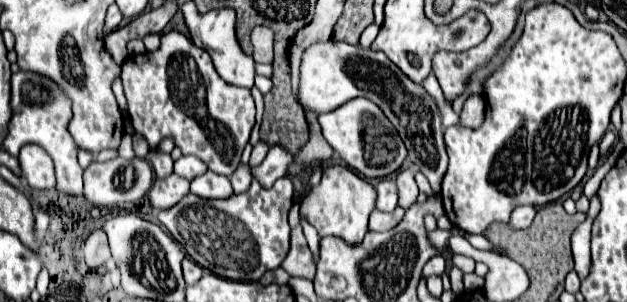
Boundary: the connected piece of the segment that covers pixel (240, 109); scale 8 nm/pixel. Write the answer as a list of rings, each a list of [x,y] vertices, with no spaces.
[[[171,30],[167,34],[161,34],[161,46],[155,52],[145,52],[135,58],[127,58],[121,72],[121,84],[129,102],[133,128],[135,132],[147,138],[149,148],[157,148],[163,138],[173,136],[175,144],[185,156],[193,154],[201,158],[209,170],[223,176],[231,176],[237,170],[243,148],[249,142],[249,134],[255,124],[253,96],[247,88],[237,88],[221,80],[221,76],[215,72],[209,54],[197,48],[187,36]]]

